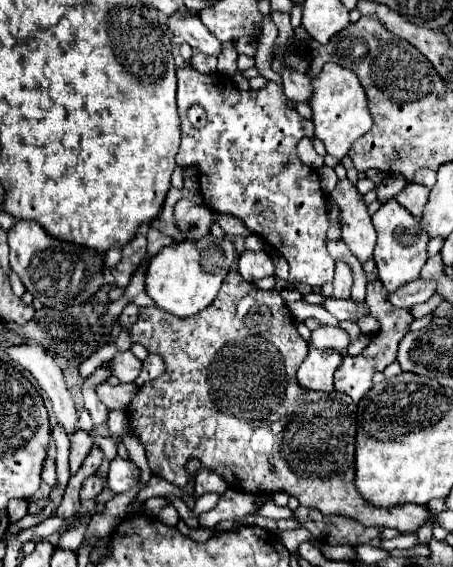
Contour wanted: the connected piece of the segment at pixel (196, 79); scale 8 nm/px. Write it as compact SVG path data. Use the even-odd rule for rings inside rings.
M183 66L183 68L177 68L177 110L179 110L179 118L181 118L181 146L179 146L179 152L177 152L177 164L181 168L185 168L187 164L193 164L199 168L199 182L201 182L201 196L205 200L207 206L211 206L211 210L215 212L221 212L221 214L229 214L229 216L235 216L239 218L253 234L261 236L269 246L273 246L287 262L289 262L289 282L291 284L297 284L297 282L303 282L303 284L309 284L309 286L323 286L325 282L333 282L333 274L335 274L335 260L327 254L325 250L325 240L327 240L327 230L329 230L329 220L327 220L327 204L325 204L325 196L321 192L321 184L319 184L319 176L317 172L303 164L299 158L297 158L297 144L301 138L307 138L307 136L313 136L313 122L311 120L305 120L303 116L297 114L295 108L289 108L287 106L287 98L283 94L283 88L275 82L267 82L265 88L261 90L239 90L233 80L225 74L201 74L197 72L195 68L191 66ZM191 104L201 104L207 112L207 126L201 128L201 130L195 130L189 120L187 120L187 108Z

